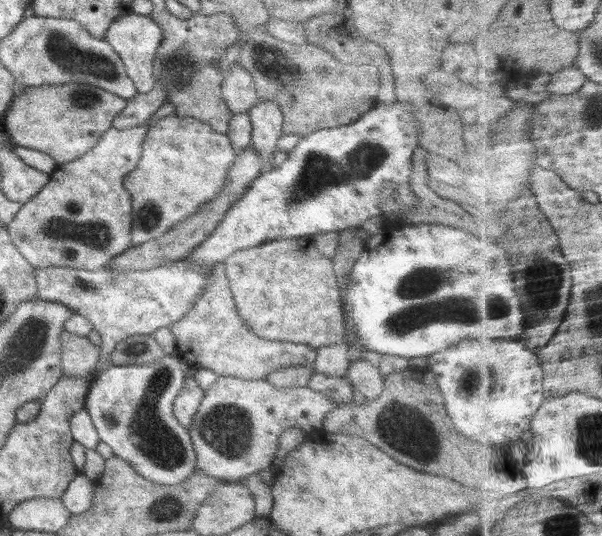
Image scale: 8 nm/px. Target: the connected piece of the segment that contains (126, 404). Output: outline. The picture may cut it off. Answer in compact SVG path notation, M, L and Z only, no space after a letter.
M165 354L162 359L150 365L114 365L111 363L108 367L104 367L99 377L92 381L86 396L84 409L90 415L94 428L96 428L98 436L100 437L100 441L106 443L118 457L127 461L138 475L144 477L144 479L148 481L152 481L152 483L156 483L156 485L178 485L183 483L194 472L194 467L196 465L196 452L194 452L189 431L182 427L173 413L175 397L178 397L178 392L184 387L186 378L185 371L189 366L190 364L180 358L178 354Z

